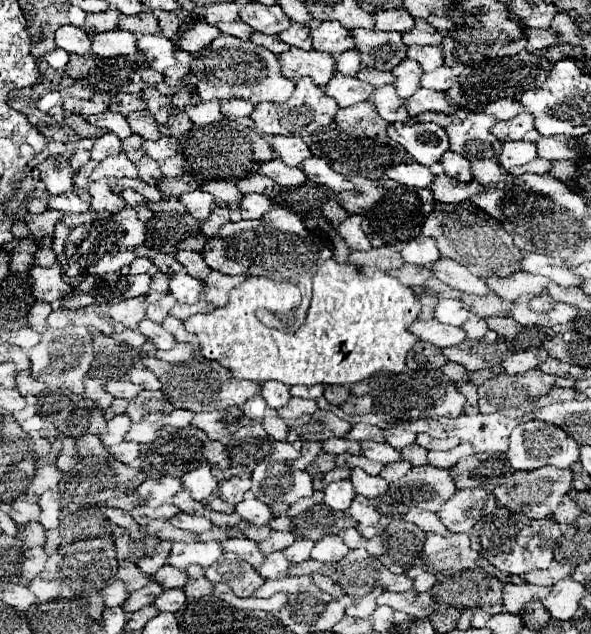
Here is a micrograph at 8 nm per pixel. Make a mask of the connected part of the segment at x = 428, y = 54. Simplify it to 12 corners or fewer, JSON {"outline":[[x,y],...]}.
{"outline":[[439,47],[407,49],[407,57],[419,61],[425,71],[445,65]]}

